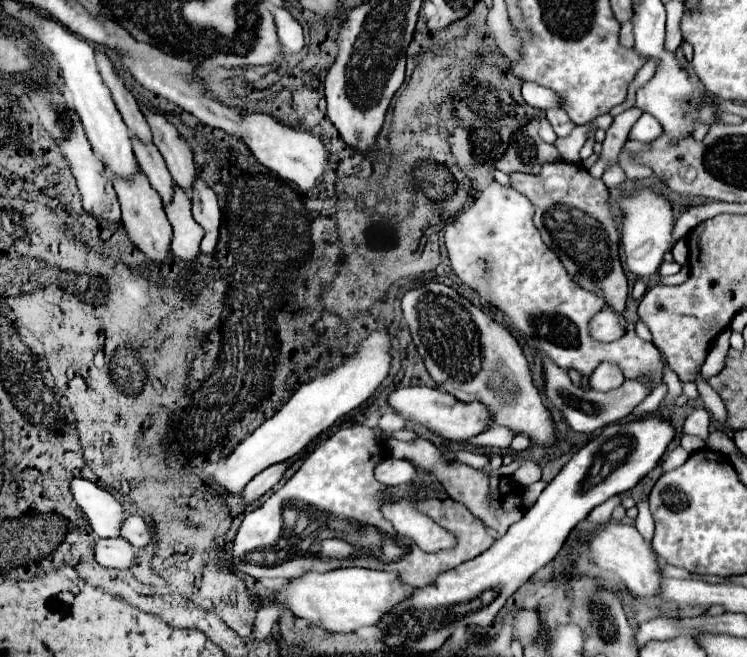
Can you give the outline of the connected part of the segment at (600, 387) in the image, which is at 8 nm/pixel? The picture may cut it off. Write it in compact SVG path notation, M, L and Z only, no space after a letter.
M599 364L599 368L595 368L595 372L589 378L589 386L597 392L611 392L617 390L623 384L623 374L619 372L619 368L615 368L613 364Z

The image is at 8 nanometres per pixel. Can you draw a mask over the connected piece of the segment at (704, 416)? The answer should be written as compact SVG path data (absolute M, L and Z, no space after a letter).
M697 408L687 416L681 434L683 436L687 436L687 434L689 436L697 436L707 444L707 440L709 440L709 422L711 422L709 412L705 408Z

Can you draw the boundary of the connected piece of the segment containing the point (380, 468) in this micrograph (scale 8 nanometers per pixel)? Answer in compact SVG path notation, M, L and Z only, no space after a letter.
M385 458L379 464L375 464L375 478L387 486L419 482L417 470L413 468L413 464L407 460L395 460L395 458Z

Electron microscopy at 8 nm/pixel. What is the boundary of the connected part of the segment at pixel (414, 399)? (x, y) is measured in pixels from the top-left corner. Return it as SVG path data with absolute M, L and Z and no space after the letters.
M405 386L405 388L397 388L389 394L387 398L389 406L401 414L403 418L411 420L417 426L427 428L429 432L445 438L445 440L469 440L471 436L477 436L479 432L483 432L487 428L487 424L493 424L487 408L483 408L483 404L475 402L475 404L463 404L459 400L455 400L451 394L441 392L437 388L429 388L429 386Z

